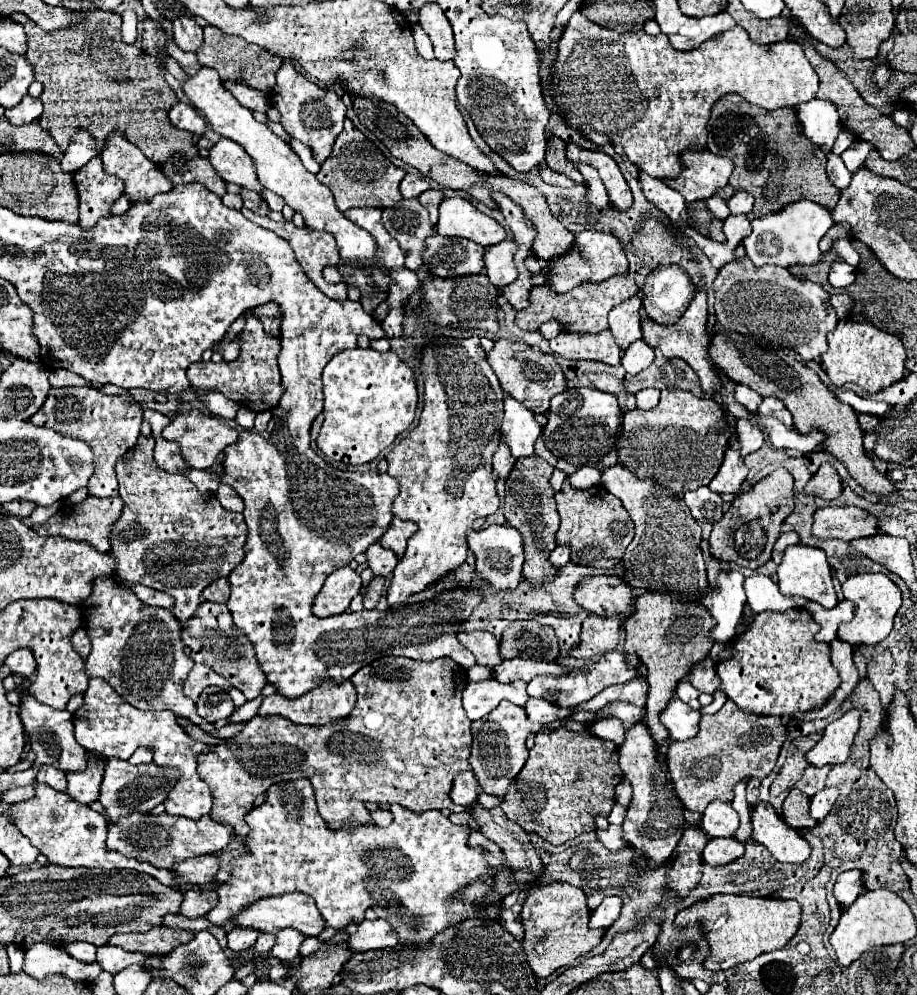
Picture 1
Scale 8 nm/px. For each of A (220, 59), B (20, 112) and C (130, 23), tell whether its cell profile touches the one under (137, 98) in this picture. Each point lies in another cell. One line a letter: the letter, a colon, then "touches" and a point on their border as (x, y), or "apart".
A: apart
B: touches (42, 109)
C: touches (121, 36)

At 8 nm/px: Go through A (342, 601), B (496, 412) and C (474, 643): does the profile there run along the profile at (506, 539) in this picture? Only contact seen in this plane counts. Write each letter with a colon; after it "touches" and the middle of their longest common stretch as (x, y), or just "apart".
A: apart
B: touches (467, 540)
C: apart

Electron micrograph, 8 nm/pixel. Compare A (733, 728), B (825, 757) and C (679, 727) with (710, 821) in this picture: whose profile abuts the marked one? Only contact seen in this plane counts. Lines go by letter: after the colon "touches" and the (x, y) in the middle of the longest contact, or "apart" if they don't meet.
A: touches (715, 800)
B: apart
C: apart

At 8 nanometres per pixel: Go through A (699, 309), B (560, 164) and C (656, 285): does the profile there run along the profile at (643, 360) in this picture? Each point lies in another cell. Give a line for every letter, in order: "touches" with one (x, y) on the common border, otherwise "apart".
A: touches (647, 344)
B: apart
C: apart

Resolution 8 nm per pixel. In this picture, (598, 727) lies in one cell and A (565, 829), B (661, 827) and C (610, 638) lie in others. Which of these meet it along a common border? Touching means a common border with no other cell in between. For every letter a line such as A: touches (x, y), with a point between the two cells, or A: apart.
A: touches (600, 737)
B: touches (623, 738)
C: apart

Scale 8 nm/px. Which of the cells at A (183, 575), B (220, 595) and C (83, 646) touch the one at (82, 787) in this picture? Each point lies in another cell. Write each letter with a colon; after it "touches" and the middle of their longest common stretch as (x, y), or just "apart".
A: apart
B: apart
C: apart

